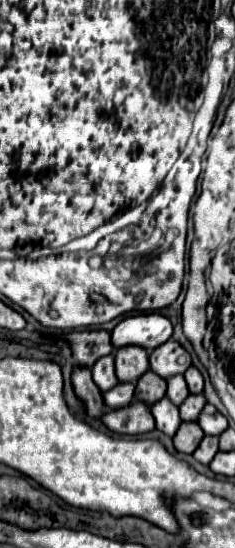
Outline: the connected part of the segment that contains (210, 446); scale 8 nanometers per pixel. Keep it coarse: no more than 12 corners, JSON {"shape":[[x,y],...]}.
{"shape":[[205,435],[193,457],[207,465],[219,451],[219,439]]}

